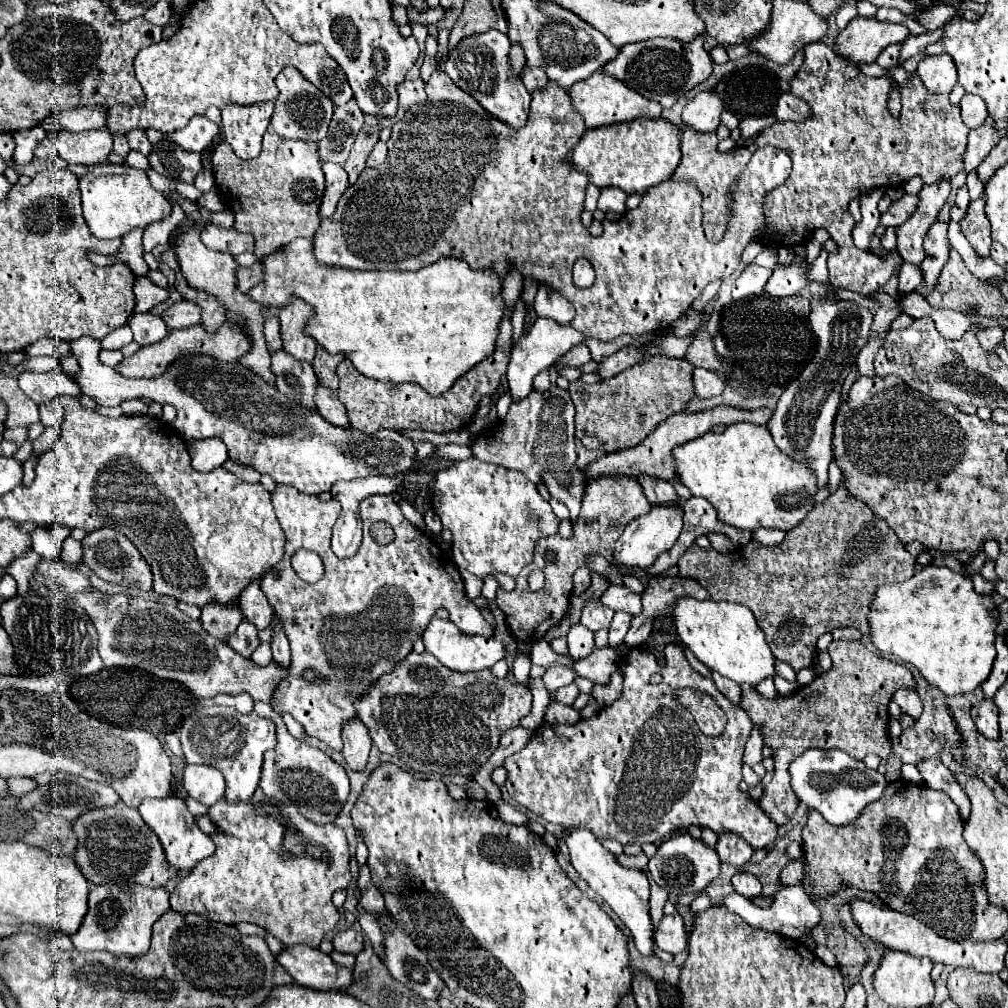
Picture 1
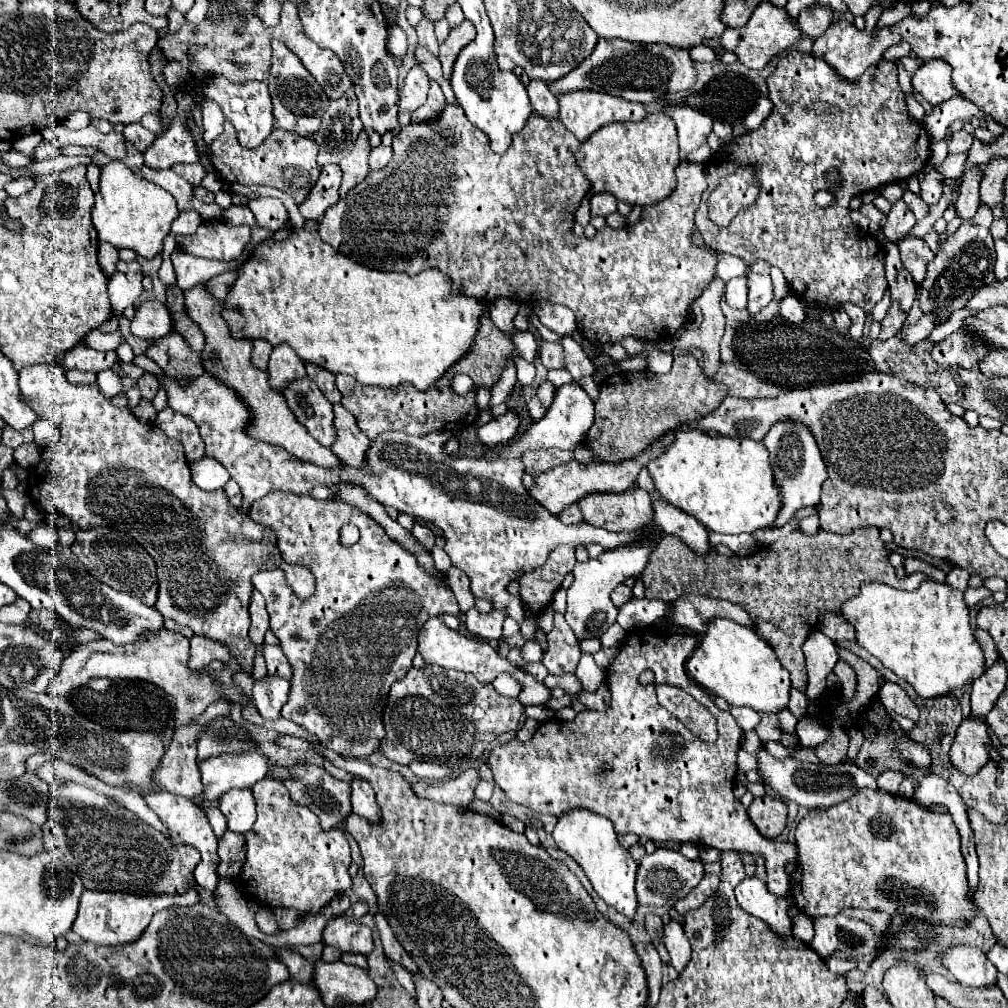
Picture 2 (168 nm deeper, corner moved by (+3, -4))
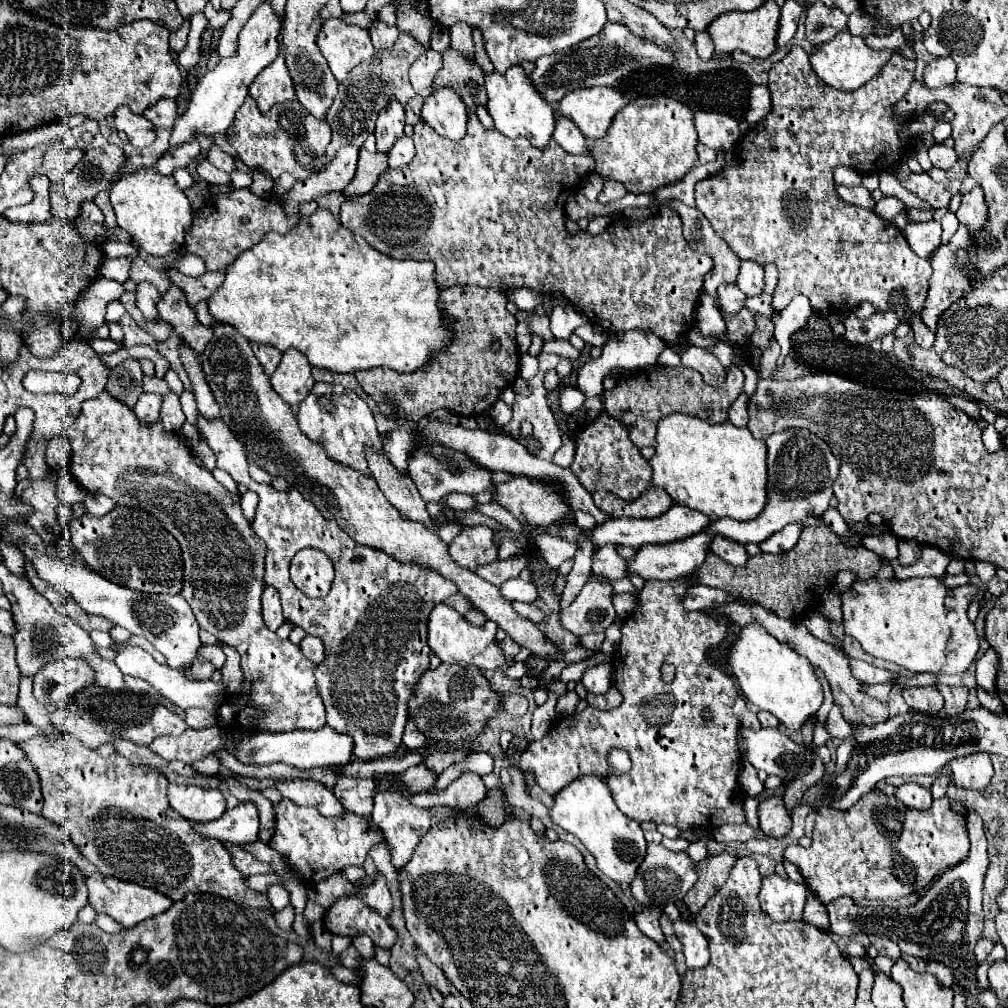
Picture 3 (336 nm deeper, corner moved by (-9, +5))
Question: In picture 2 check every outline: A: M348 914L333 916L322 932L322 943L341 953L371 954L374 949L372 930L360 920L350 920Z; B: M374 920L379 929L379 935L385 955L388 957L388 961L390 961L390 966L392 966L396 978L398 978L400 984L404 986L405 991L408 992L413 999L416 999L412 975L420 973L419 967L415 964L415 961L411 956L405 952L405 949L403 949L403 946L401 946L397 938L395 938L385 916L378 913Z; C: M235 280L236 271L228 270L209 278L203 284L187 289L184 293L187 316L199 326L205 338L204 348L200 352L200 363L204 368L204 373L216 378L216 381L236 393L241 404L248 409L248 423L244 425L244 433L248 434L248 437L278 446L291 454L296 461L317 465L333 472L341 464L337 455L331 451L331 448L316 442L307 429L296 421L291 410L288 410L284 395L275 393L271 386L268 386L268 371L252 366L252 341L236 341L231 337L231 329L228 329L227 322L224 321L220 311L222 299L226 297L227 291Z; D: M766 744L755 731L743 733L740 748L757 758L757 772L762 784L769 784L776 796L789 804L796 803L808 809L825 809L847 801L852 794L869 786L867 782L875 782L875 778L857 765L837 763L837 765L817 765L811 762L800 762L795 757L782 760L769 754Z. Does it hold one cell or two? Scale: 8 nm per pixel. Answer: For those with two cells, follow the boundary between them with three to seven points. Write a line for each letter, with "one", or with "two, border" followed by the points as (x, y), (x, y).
A: one
B: two, border (390, 961), (392, 960), (402, 965), (412, 974)
C: two, border (203, 284), (204, 288), (221, 303)
D: one

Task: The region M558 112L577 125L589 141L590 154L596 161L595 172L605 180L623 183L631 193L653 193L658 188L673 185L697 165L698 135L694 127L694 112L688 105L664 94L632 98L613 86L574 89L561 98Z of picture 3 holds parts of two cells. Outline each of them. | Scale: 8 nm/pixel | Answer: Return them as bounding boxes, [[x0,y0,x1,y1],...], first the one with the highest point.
[[557,86,632,141],[589,94,698,194]]

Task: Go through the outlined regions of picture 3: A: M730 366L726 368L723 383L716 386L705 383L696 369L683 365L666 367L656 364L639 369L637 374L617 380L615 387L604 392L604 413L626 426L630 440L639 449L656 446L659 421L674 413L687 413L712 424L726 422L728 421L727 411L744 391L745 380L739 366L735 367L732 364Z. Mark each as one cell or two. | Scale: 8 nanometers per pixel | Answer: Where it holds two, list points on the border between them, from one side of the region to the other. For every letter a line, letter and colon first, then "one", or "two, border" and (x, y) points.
A: one

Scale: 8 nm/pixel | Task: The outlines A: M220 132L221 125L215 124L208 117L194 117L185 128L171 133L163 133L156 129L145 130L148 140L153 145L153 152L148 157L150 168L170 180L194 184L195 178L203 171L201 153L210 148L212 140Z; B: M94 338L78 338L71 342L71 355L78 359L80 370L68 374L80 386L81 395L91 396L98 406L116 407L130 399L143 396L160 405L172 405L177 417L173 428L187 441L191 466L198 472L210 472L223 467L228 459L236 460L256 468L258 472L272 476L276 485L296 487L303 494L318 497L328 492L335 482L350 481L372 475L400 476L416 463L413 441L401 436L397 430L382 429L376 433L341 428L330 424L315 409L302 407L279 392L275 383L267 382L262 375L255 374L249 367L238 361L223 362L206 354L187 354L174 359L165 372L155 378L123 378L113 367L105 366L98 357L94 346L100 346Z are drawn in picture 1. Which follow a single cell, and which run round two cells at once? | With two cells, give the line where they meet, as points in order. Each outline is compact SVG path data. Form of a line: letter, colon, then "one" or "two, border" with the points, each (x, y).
A: two, border (153, 145), (162, 138), (168, 138), (185, 149), (200, 153)
B: two, border (187, 441), (191, 438), (217, 437), (226, 446), (229, 458)

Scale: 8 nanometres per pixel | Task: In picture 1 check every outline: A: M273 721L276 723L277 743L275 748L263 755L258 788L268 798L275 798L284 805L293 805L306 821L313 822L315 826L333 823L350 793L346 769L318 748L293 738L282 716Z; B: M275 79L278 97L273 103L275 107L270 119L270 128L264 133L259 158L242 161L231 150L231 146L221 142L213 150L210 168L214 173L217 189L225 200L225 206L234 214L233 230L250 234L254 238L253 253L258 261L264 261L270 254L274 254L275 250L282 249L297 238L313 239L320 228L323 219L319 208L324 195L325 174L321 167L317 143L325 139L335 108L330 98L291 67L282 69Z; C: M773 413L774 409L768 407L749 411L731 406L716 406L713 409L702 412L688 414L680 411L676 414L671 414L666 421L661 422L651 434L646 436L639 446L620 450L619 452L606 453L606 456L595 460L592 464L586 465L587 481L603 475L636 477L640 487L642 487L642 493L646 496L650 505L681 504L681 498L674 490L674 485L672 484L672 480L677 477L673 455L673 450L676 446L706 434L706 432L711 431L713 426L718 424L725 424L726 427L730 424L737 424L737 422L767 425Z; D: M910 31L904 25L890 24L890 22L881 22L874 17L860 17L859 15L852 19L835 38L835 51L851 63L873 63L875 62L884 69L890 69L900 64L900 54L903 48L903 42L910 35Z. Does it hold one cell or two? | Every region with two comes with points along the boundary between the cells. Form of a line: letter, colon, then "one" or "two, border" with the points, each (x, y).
A: one
B: two, border (269, 128), (286, 139), (314, 141), (316, 143)
C: two, border (634, 476), (638, 473), (647, 473), (655, 477), (668, 479), (671, 482)
D: two, border (902, 43), (897, 42), (888, 45), (875, 58), (875, 61)

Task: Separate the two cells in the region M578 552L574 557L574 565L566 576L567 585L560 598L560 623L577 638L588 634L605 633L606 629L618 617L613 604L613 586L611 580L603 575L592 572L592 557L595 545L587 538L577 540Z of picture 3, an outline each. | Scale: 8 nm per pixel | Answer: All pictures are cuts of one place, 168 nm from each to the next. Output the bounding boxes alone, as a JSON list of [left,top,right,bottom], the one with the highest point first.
[[560,537,596,612],[560,572,618,638]]

